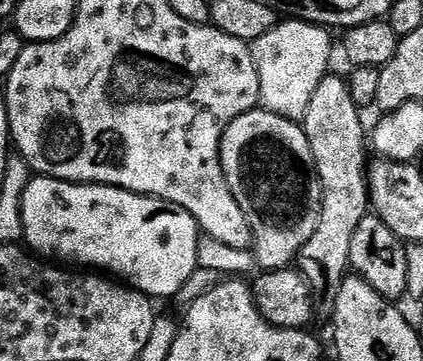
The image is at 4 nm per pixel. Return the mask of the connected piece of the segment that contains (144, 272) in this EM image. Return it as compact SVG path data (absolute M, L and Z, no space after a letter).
M36 176L24 189L20 208L23 241L29 251L48 260L88 266L84 268L103 272L153 300L179 295L186 280L198 269L200 227L186 208L161 198L149 198L117 186Z

